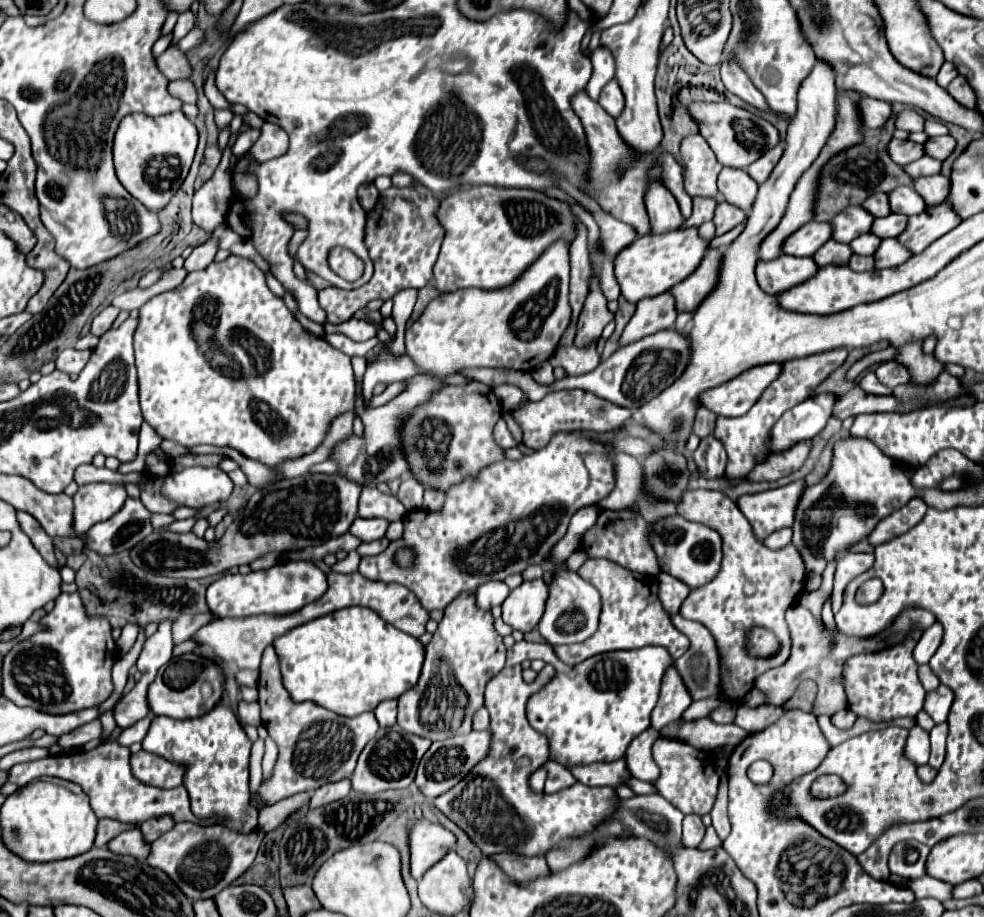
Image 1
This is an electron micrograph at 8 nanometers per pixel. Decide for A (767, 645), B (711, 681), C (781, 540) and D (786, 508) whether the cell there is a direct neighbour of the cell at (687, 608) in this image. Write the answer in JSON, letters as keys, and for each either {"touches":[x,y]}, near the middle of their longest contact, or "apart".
{"A":{"touches":[773,635]},"B":{"touches":[714,642]},"C":{"touches":[775,549]},"D":{"touches":[749,523]}}

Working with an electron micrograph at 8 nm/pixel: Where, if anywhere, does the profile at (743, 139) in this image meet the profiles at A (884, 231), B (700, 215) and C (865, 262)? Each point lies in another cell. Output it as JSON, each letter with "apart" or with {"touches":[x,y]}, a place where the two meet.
{"A":"apart","B":"apart","C":"apart"}

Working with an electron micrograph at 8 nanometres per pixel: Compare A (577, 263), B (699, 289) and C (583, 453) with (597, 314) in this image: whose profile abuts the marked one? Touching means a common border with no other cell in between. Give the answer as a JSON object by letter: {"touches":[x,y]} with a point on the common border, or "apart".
{"A":{"touches":[587,295]},"B":"apart","C":"apart"}

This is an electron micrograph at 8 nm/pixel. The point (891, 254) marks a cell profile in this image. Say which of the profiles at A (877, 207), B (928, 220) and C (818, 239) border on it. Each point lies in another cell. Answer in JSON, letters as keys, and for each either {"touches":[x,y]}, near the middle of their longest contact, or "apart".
{"A":"apart","B":{"touches":[905,246]},"C":"apart"}

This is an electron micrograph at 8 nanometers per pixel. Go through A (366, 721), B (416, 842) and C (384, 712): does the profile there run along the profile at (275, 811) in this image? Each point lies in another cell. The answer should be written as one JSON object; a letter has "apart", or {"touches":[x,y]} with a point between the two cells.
{"A":{"touches":[289,796]},"B":"apart","C":"apart"}

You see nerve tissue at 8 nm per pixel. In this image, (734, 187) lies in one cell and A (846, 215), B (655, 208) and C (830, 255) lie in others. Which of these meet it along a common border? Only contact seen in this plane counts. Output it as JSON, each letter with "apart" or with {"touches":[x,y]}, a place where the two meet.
{"A":"apart","B":"apart","C":"apart"}

